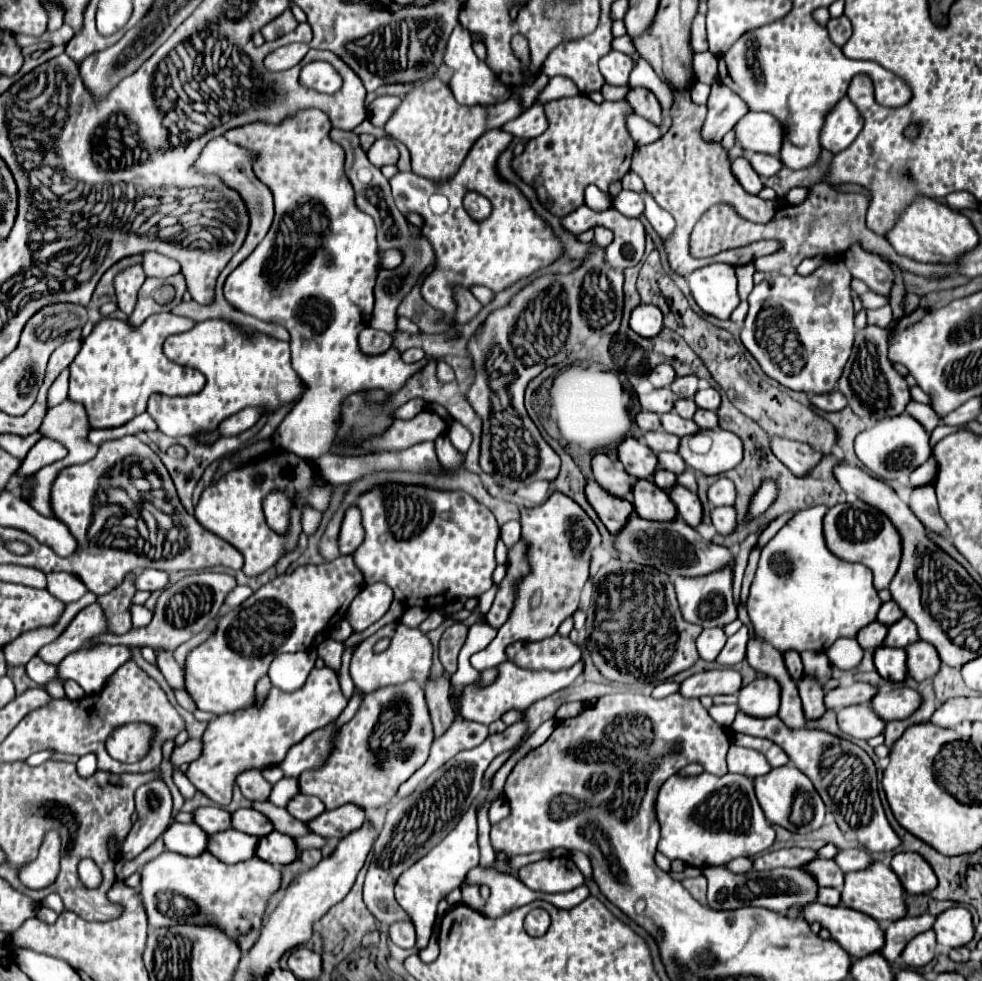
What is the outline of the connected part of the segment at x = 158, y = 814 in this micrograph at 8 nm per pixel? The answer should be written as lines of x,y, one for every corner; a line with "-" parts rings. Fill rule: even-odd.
154,779
138,787
134,801
136,801
138,821
132,825
130,833
122,841
120,855
124,859
134,859
136,855
140,855
170,825
172,795
162,779

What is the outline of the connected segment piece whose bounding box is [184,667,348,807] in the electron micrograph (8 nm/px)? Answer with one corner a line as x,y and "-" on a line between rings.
314,667
300,689
284,693
272,687
260,707
254,699
254,705
246,711
236,711
234,715
218,715
208,721
208,727
202,735
202,753
188,765
184,775
200,793
224,807
232,799
236,777
244,773
242,767
264,771
268,767
280,765
286,757
286,751
294,743
300,743
306,735
310,735
310,731
332,723
346,705
348,699
340,691
336,671
330,671
330,667

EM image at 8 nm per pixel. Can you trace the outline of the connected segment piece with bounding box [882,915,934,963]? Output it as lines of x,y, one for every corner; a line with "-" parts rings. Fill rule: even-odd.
920,915
920,917
904,917
900,921
892,921
886,929
886,945
882,949
882,957
894,963
896,957
904,951
910,939
916,935
930,931
934,927
934,917
932,915

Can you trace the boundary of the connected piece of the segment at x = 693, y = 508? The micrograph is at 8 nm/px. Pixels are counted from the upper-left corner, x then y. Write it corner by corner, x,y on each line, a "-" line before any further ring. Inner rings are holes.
674,485
674,487
668,491
668,495
670,495
670,499
672,499
676,511
680,513
680,517
682,517
688,525
696,527
696,525
702,521
702,505
700,505
700,499
698,499
696,493
692,493
690,489
686,489
686,487
682,487
682,485

